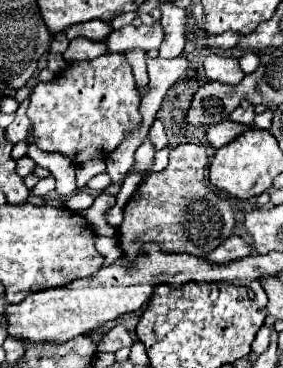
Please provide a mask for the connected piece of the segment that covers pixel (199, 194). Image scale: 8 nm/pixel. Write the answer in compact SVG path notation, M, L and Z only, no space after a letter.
M179 145L171 149L167 169L151 173L139 183L137 191L125 205L125 219L119 227L119 245L127 261L133 261L137 257L137 251L143 243L159 243L161 247L165 247L165 251L203 257L231 235L235 223L233 211L229 201L221 199L215 191L209 189L205 181L208 163L207 149L203 145Z

